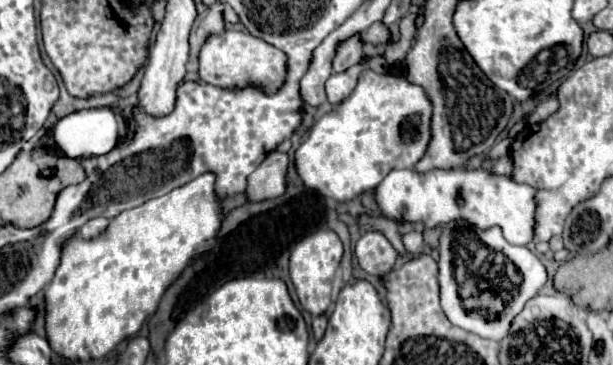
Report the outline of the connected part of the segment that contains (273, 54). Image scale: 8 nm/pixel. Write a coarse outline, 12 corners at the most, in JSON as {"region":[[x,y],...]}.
{"region":[[249,32],[211,34],[199,78],[275,92],[287,56]]}

